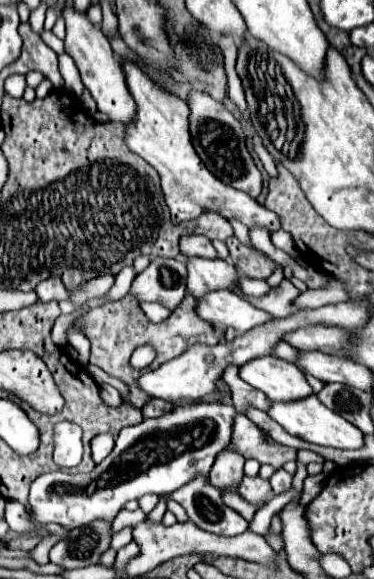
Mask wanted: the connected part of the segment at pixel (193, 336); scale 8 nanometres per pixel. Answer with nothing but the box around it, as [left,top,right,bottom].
[79,295,223,409]

